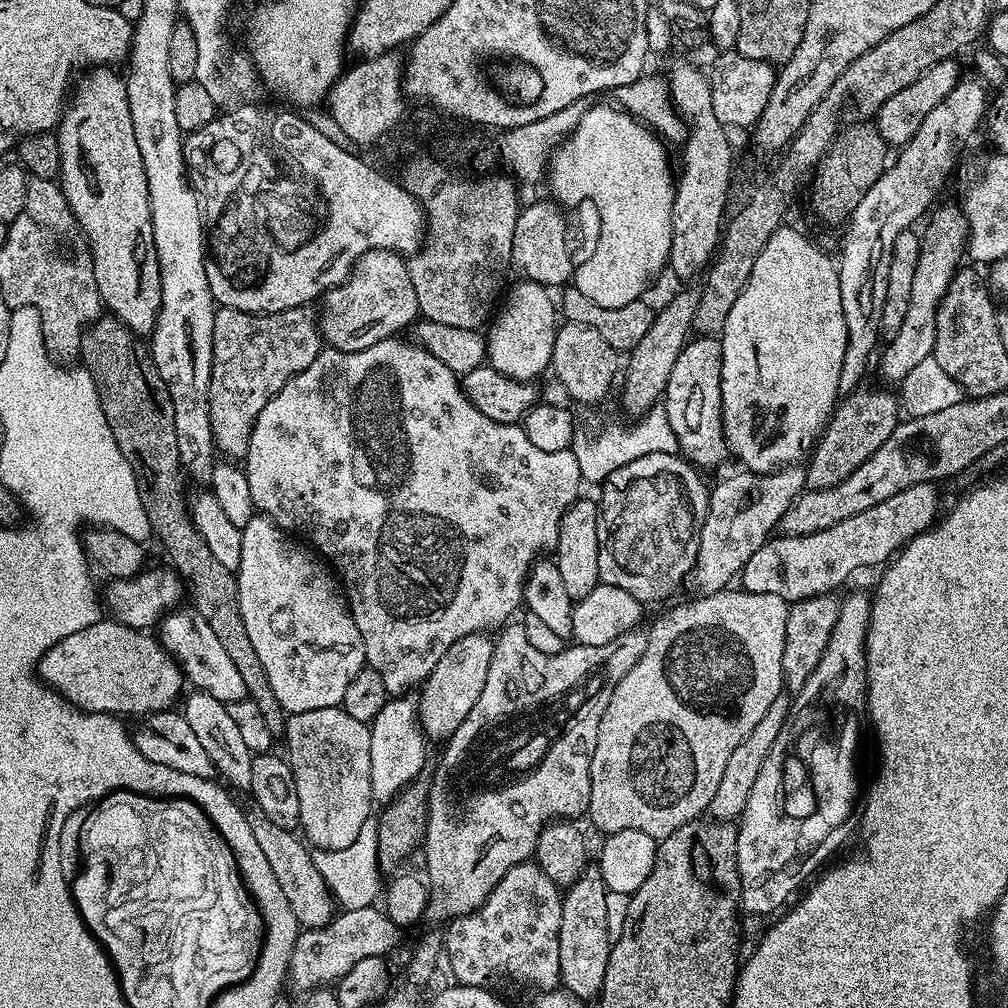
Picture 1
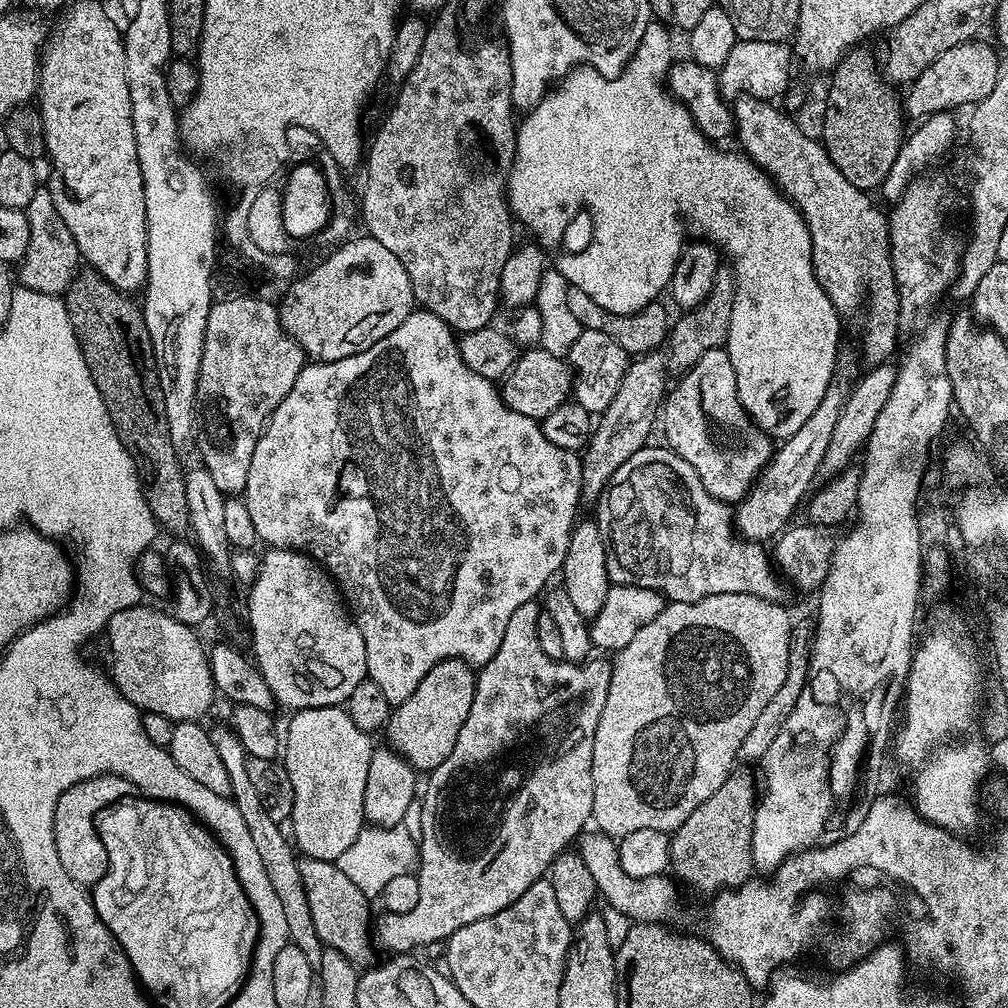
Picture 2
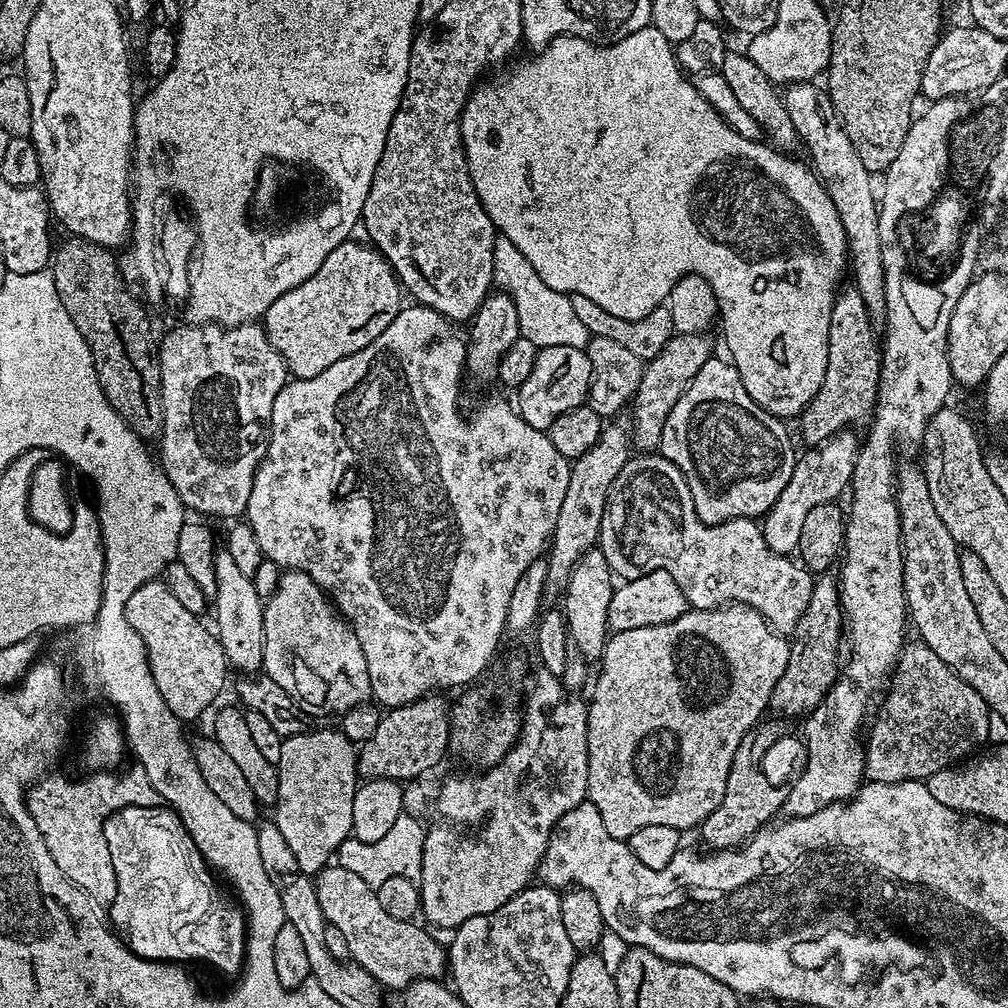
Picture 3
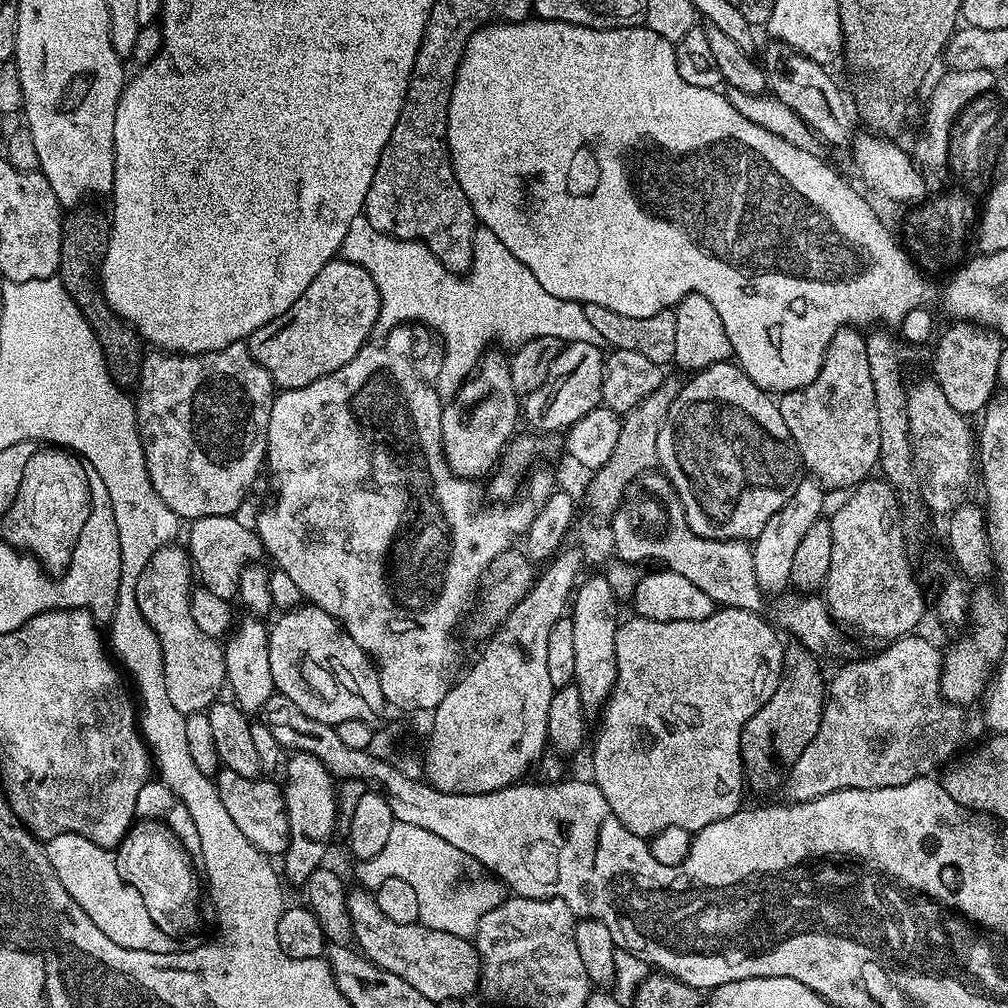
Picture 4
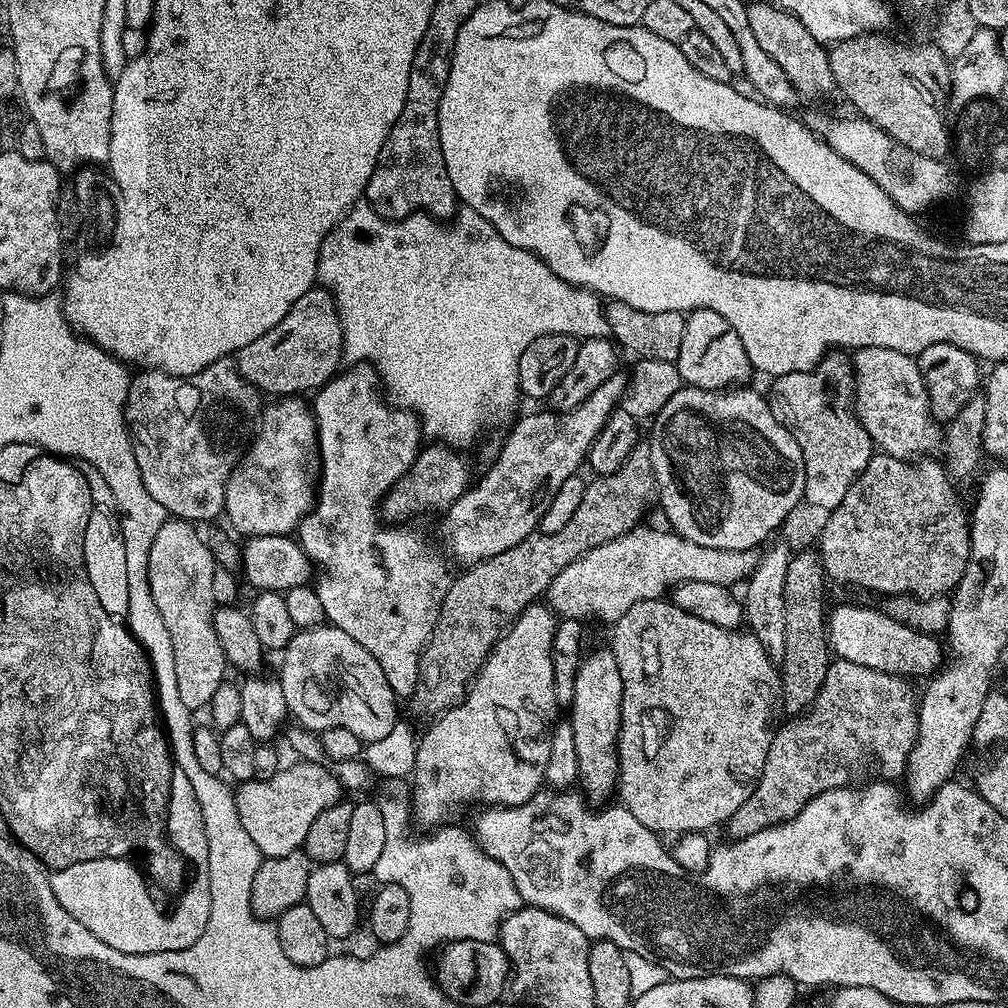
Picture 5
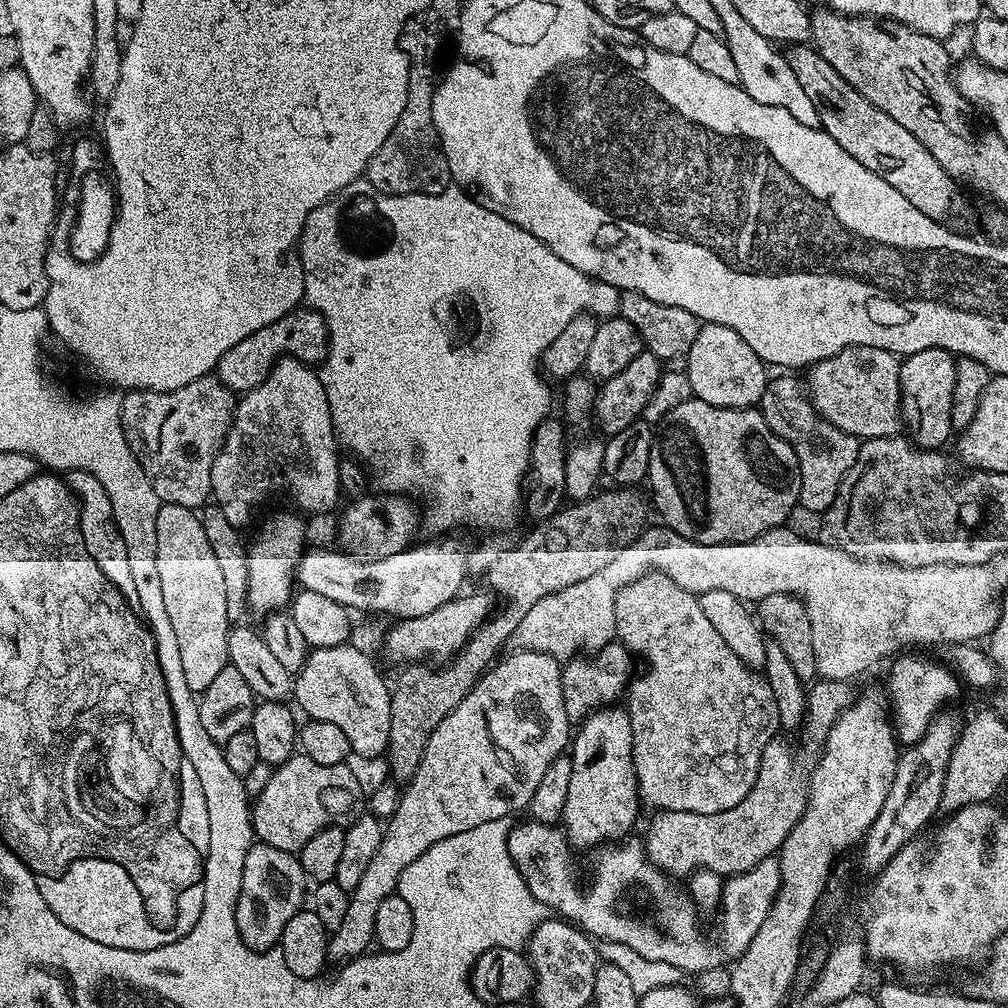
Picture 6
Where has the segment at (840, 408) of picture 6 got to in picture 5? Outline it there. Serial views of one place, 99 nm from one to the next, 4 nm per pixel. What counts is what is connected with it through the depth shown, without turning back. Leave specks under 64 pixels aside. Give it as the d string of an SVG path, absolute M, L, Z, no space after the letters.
M882 346L857 348L851 353L852 371L856 378L854 407L856 417L862 422L866 434L870 434L873 445L883 455L893 456L899 460L924 458L941 447L942 424L935 420L930 410L930 398L926 390L924 376L916 364L916 356L907 356L898 350L886 350Z

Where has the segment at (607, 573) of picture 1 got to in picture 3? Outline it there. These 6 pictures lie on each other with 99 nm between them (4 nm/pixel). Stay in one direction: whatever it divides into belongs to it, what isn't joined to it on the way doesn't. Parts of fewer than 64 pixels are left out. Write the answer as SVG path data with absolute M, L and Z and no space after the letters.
M659 454L633 455L626 462L626 466L622 466L622 470L618 470L618 478L614 478L606 498L606 514L602 514L602 530L600 531L598 547L602 550L602 554L606 554L609 568L621 581L642 578L642 574L650 574L654 570L666 570L666 574L670 574L670 578L674 578L674 582L678 582L678 586L682 586L682 594L686 594L689 609L722 608L729 604L745 604L758 610L758 614L762 614L762 618L766 618L768 625L781 634L795 632L798 622L806 614L810 589L814 583L813 573L809 572L803 564L797 562L791 555L770 550L764 537L763 527L755 519L734 518L721 524L702 522L702 518L698 518L698 514L694 510L694 498L690 498L690 486L686 486L686 478L682 474L682 470L678 470L678 466L674 466L674 462L670 462Z

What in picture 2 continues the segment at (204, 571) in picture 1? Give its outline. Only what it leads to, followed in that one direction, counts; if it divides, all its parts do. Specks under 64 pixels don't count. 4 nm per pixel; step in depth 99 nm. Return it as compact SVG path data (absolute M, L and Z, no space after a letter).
M91 270L77 271L62 299L68 307L68 321L74 326L82 358L86 358L86 366L90 366L102 402L106 402L110 422L136 462L140 489L157 525L176 532L172 534L183 533L180 531L188 528L184 468L180 464L181 453L170 438L162 382L158 378L143 307L138 306L137 301L135 304L129 293L119 292L106 278Z

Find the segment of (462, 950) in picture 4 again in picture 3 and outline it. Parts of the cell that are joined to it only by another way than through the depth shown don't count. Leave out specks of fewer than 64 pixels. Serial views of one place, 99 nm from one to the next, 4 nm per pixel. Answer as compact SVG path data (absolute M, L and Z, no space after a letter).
M343 866L323 868L314 880L318 894L318 906L322 906L322 914L328 924L338 926L342 933L343 947L348 947L351 963L362 966L374 979L385 988L403 990L415 980L435 980L445 975L448 965L448 953L445 945L439 944L427 927L419 928L419 923L393 918L386 914L386 909L378 903L375 887L365 877L352 873Z

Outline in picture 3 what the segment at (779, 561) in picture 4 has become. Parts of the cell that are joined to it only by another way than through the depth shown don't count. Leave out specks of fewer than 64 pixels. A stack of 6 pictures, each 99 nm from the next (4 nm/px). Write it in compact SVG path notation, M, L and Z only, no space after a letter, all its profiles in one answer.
M845 430L825 440L823 444L809 447L809 452L801 451L797 455L794 474L790 474L786 490L782 490L778 502L774 502L774 506L762 520L764 537L770 550L785 554L795 553L798 538L802 534L802 525L810 510L814 510L814 506L839 501L839 496L849 491L858 451L858 436L856 440L854 433L855 431Z

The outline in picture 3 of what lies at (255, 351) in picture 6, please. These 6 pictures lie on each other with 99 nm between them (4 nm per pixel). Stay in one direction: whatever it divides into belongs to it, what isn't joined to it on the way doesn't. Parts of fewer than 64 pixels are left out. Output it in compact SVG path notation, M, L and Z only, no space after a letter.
M349 238L330 250L330 254L326 254L326 262L318 266L315 274L310 274L302 286L286 290L286 294L282 294L282 298L278 298L278 302L274 302L274 306L270 306L270 310L266 310L262 317L264 333L270 346L282 354L289 373L295 379L314 378L322 374L326 366L334 366L334 362L342 362L342 358L358 354L358 350L370 346L370 342L374 342L374 338L378 338L378 334L382 334L382 330L394 322L401 310L402 285L388 259L381 256L375 247L367 243L355 244L354 241Z

